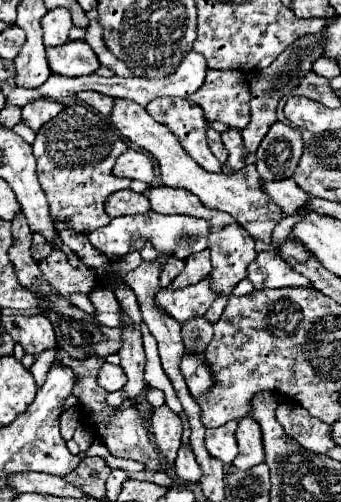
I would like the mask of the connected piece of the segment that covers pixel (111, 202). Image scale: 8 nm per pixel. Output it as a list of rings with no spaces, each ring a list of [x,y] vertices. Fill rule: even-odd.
[[[119,190],[115,194],[111,194],[105,200],[105,212],[115,218],[115,216],[135,216],[135,214],[145,214],[149,210],[149,200],[145,194],[137,194],[133,190]]]

